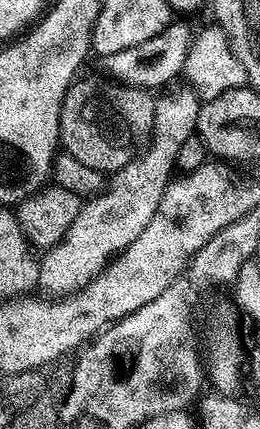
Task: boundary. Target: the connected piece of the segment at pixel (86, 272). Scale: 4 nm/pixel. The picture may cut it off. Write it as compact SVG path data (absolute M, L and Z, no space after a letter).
M179 86L168 87L162 93L164 96L160 95L155 101L155 130L153 141L148 145L147 151L138 159L130 160L120 172L114 173L111 193L108 191L105 195L88 199L80 207L79 214L73 222L73 226L67 232L66 239L57 247L50 249L44 255L47 257L42 257L41 280L44 285L47 283L49 291L63 291L65 292L63 294L74 294L87 287L100 272L106 269L112 257L126 252L130 244L137 242L137 238L141 238L145 226L149 226L149 222L153 222L153 214L157 214L157 206L161 206L161 198L167 189L169 177L176 171L177 150L181 150L181 146L185 146L185 142L190 136L196 135L199 127L201 98L195 93L195 89L190 86L175 87Z

